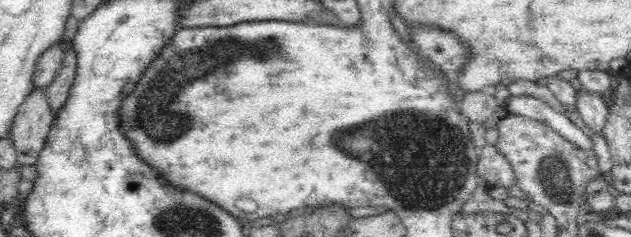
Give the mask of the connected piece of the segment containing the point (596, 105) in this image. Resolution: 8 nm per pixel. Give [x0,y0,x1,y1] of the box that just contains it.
[577,88,609,139]

